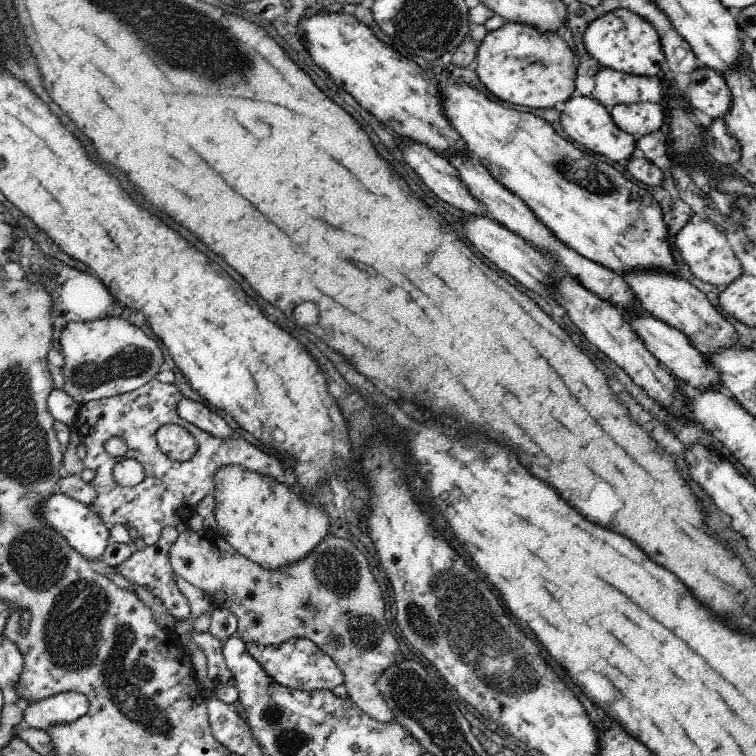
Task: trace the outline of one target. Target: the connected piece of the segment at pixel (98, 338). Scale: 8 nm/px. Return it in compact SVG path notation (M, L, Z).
M120 316L68 322L60 332L57 348L64 357L62 374L66 382L60 388L70 394L79 406L136 391L156 379L156 375L165 368L162 350L156 340Z

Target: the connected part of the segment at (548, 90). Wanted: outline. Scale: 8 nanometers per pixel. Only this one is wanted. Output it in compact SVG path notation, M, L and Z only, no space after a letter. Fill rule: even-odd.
M505 22L501 28L486 34L486 38L479 43L478 56L474 62L480 82L492 92L503 104L517 108L537 111L554 108L557 102L566 102L575 90L575 80L578 62L570 49L570 42L566 35L542 36L536 28L525 24Z

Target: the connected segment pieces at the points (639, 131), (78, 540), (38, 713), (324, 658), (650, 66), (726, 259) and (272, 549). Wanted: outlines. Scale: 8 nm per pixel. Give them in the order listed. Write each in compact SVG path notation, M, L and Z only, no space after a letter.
M637 102L621 104L609 110L618 128L630 133L637 140L641 136L661 130L664 112L661 103Z
M55 492L42 504L40 514L42 520L46 521L56 530L61 532L62 536L69 541L69 544L74 547L76 552L82 553L90 560L98 560L102 558L109 546L109 536L112 534L112 529L105 524L101 516L89 506L66 496L60 492Z
M74 691L62 692L48 699L25 705L23 722L28 727L47 731L54 724L70 724L89 709L86 695Z
M306 637L292 638L284 640L280 644L268 646L254 644L254 642L246 642L245 645L254 660L259 661L266 674L278 684L288 688L301 691L333 690L344 682L342 672L338 670L338 666L334 664L330 655L327 655L321 648L318 648L317 644Z
M616 8L596 18L586 29L583 42L588 55L596 59L602 68L648 77L659 77L661 70L666 68L658 32L648 20L628 8Z
M710 220L698 224L689 222L684 228L680 229L680 232L676 235L676 240L672 243L676 246L676 250L678 250L680 258L684 260L684 264L690 268L692 274L698 280L708 282L712 286L718 286L720 290L740 278L743 272L740 259L736 257L732 250L726 234L727 232L721 230Z
M228 464L220 468L213 479L215 488L212 495L216 501L214 533L220 534L238 554L260 564L262 568L284 568L286 564L302 560L329 534L330 518L324 506L313 503L311 500L310 504L306 504L301 496L293 492L292 488L284 482L276 481L275 477L250 472L238 464Z

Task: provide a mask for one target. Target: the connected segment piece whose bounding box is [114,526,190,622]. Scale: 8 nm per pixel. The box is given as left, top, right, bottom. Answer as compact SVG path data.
M174 526L163 528L156 544L147 546L144 550L134 550L128 560L114 567L114 571L124 576L132 584L137 584L149 590L162 601L162 604L166 606L168 612L174 616L176 621L182 622L190 617L190 605L186 597L178 589L175 572L172 570L169 557L169 550L172 544L176 542L178 535L179 533Z

